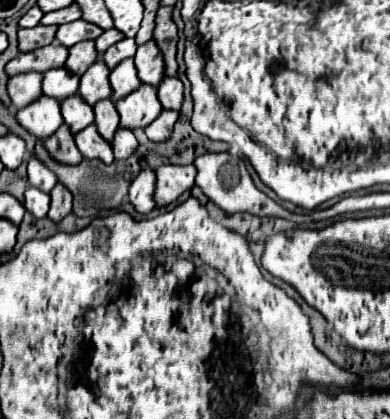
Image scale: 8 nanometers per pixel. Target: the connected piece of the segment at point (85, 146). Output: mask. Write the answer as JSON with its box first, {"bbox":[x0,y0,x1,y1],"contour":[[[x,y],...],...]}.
{"bbox":[75,124,115,164],"contour":[[[95,124],[75,134],[75,144],[87,160],[97,158],[97,160],[103,160],[105,164],[111,164],[115,160],[111,144],[105,138],[99,138],[99,130],[95,130]]]}

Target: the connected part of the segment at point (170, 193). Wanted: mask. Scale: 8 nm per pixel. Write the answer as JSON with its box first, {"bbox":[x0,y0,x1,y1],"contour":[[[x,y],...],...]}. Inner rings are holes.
{"bbox":[155,166,195,206],"contour":[[[159,166],[157,172],[157,192],[155,202],[157,206],[165,206],[175,202],[185,190],[193,188],[195,184],[195,166]]]}

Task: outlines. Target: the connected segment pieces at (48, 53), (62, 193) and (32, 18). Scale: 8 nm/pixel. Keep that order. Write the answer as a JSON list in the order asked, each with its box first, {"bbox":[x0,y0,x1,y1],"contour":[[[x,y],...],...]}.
[{"bbox":[5,42,69,76],"contour":[[[53,42],[53,44],[43,46],[39,50],[19,54],[17,58],[13,58],[5,66],[5,70],[11,76],[23,74],[23,72],[47,72],[51,68],[63,66],[65,60],[67,60],[67,54],[69,54],[69,48],[67,46],[63,46],[59,42]]]},{"bbox":[49,182,73,222],"contour":[[[59,182],[53,190],[51,190],[51,208],[49,208],[49,218],[53,220],[53,222],[59,222],[59,220],[63,220],[69,212],[71,212],[71,208],[73,208],[73,204],[71,204],[71,192]]]},{"bbox":[19,6,43,28],"contour":[[[33,6],[21,20],[19,20],[19,28],[31,28],[31,26],[37,26],[43,18],[43,12],[39,6]]]}]

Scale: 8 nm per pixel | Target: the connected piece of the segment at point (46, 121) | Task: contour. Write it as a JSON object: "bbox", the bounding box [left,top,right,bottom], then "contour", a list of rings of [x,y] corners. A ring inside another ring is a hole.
{"bbox":[17,96,63,138],"contour":[[[41,96],[23,110],[19,110],[17,120],[37,138],[49,138],[63,124],[63,116],[59,114],[59,100]]]}

